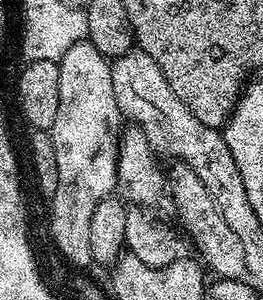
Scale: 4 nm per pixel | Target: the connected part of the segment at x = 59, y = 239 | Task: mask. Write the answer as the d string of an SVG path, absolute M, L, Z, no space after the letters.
M90 40L75 42L63 58L58 62L58 116L54 119L52 142L54 143L54 159L58 159L58 191L50 199L52 214L48 217L48 225L52 228L52 241L56 249L72 265L89 264L90 255L90 219L94 215L94 207L102 203L102 199L113 196L117 188L116 172L118 171L118 155L122 136L122 114L114 99L114 83L112 82L112 61L94 47Z

